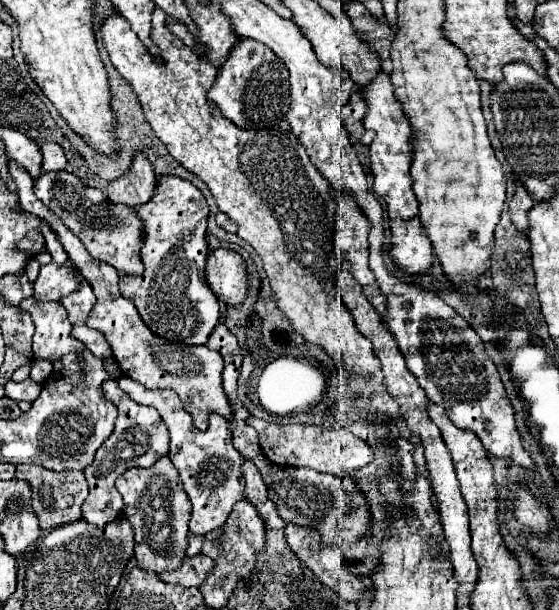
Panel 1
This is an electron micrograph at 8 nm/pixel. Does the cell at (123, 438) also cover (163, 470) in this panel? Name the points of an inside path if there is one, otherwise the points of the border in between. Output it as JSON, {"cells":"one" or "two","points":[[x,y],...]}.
{"cells":"two","points":[[123,516],[123,497],[115,486],[117,478],[125,470],[132,467],[150,468],[153,464],[157,463],[157,460],[168,455]]}

